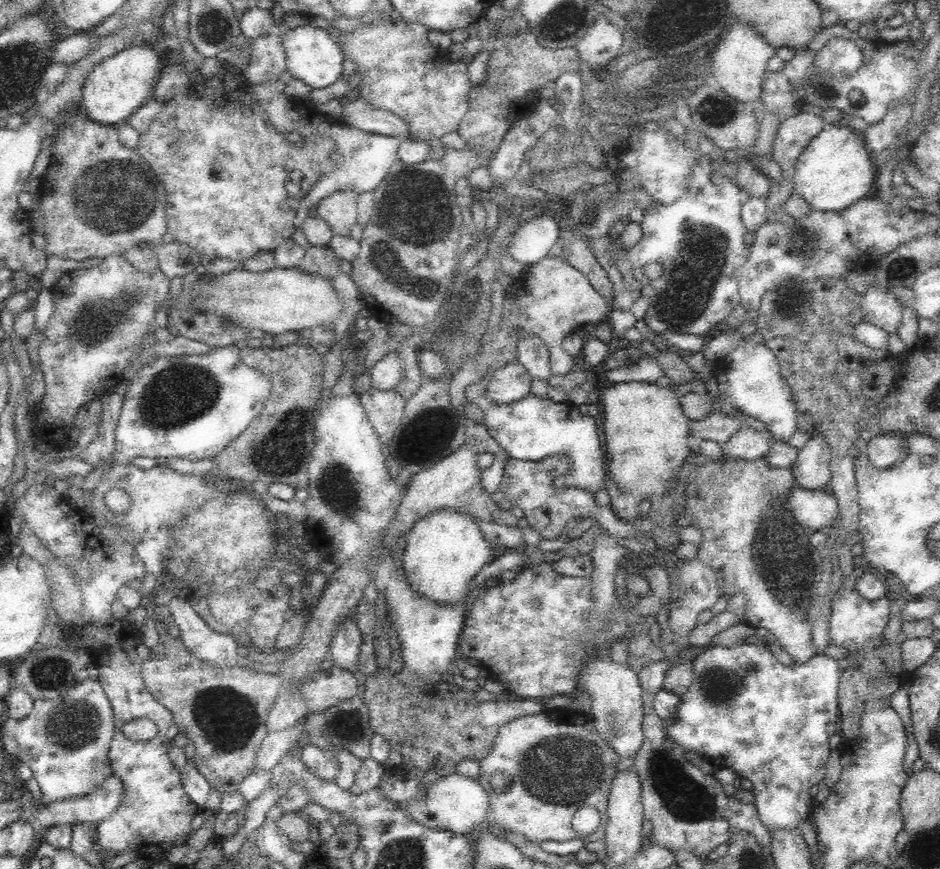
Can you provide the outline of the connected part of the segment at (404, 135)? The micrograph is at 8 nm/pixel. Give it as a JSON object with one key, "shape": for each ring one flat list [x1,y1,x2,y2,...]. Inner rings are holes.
{"shape":[[350,100,350,104,344,104,344,116,346,124,352,128,360,128,370,134,382,134,382,136,394,136,400,138,400,142,410,138,410,126,404,118,390,110,374,108,364,100]]}

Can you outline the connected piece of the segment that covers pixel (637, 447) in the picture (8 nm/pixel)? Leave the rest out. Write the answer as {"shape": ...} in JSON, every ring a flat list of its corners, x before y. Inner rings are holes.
{"shape":[[620,382,612,384,610,388,602,390,600,394,604,404,604,434,606,434,606,472,608,478,626,494,632,494,642,500,658,500,664,496,670,480,676,478,676,474,682,470,684,462,690,458,692,450,696,450,692,434,690,434,690,420,686,418,680,396,676,394,676,388,662,388,656,384,646,382]]}

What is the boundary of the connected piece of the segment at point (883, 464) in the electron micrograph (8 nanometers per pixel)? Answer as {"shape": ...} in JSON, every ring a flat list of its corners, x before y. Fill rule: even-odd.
{"shape":[[874,434,868,438,868,448,866,448,866,458,868,462,872,462,874,468,886,470,892,468,894,464,898,464,898,458,904,450,902,446,902,438,898,438,896,434]]}

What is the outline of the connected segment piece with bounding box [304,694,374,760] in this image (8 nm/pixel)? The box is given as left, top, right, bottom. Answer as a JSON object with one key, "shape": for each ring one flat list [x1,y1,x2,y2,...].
{"shape":[[354,696,346,702,340,702,338,706,332,706,320,714,308,714,304,718,306,724,306,732,310,734,324,734,326,740,336,746,336,748,346,748,352,756,356,756,358,760,370,758,370,744,374,738,374,730,370,726,370,710,366,706,366,702,362,700,362,696]]}

